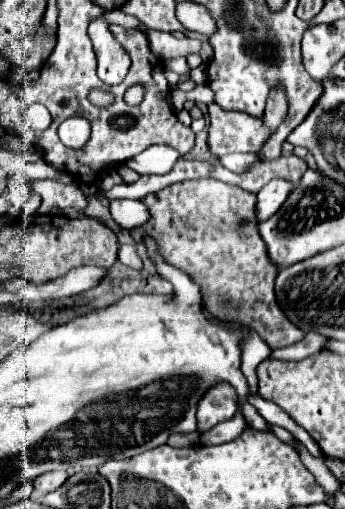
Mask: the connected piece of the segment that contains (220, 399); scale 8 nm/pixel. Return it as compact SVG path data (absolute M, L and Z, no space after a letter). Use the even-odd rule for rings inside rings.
M217 382L203 394L203 398L197 404L199 430L205 432L219 422L231 420L235 414L237 414L235 390L225 382Z

